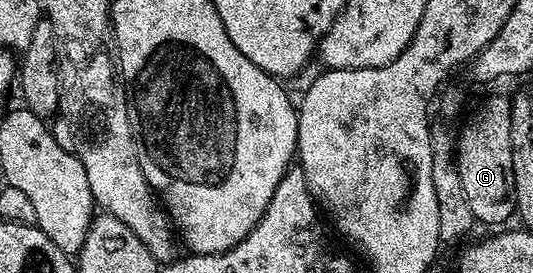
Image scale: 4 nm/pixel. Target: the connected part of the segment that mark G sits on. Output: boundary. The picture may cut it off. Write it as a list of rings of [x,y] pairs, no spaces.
[[[493,95],[469,120],[465,123],[465,128],[461,131],[461,136],[458,134],[455,139],[455,154],[457,157],[457,168],[459,169],[459,178],[463,180],[463,193],[467,193],[467,205],[471,205],[471,213],[474,220],[478,224],[481,223],[501,223],[497,225],[505,225],[509,218],[514,218],[517,202],[513,196],[513,146],[511,145],[511,109],[512,102],[508,98],[504,99],[501,95]]]

